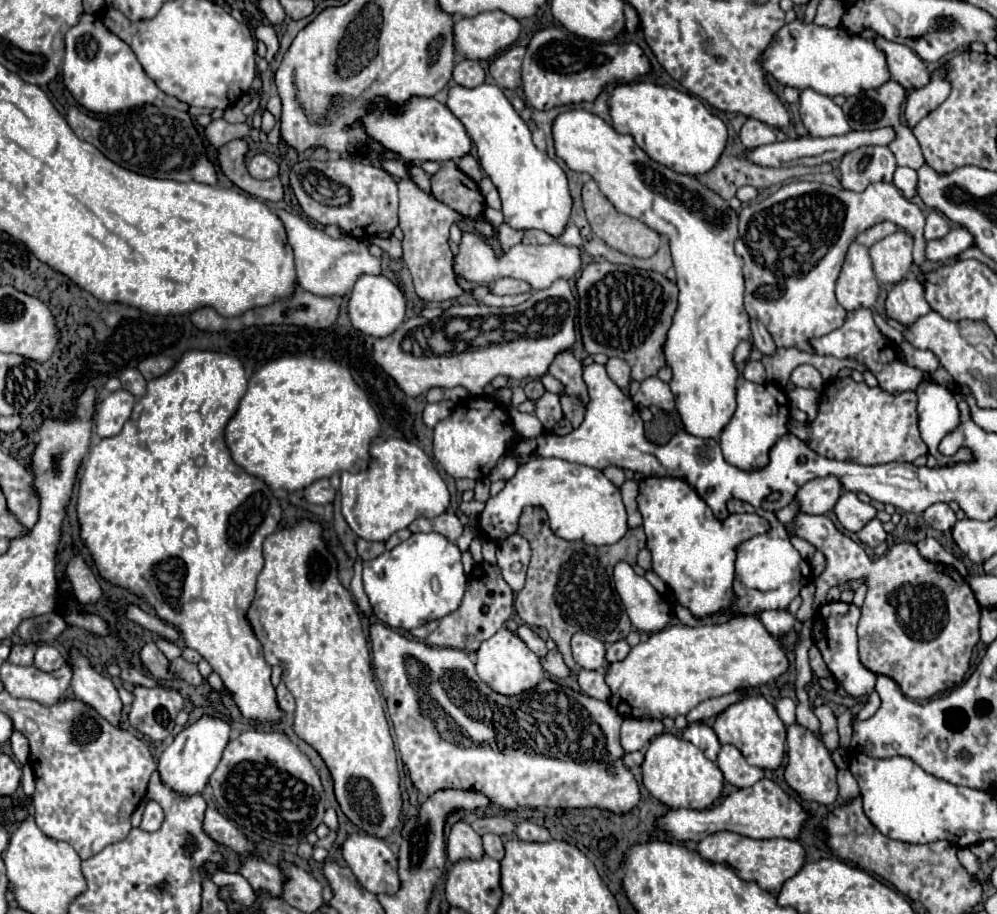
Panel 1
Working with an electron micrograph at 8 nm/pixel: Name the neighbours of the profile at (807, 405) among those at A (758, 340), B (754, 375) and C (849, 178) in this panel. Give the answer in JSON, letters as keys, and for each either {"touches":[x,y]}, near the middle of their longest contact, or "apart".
{"A":"apart","B":"apart","C":"apart"}

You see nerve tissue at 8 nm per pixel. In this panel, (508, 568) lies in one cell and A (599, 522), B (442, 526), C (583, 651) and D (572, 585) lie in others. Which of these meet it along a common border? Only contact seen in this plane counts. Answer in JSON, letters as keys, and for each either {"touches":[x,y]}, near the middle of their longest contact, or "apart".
{"A":{"touches":[506,537]},"B":"apart","C":"apart","D":{"touches":[529,560]}}

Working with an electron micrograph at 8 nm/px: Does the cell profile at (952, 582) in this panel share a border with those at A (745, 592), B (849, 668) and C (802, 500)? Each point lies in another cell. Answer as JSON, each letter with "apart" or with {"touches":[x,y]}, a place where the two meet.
{"A":{"touches":[787,530]},"B":{"touches":[867,667]},"C":{"touches":[811,515]}}

